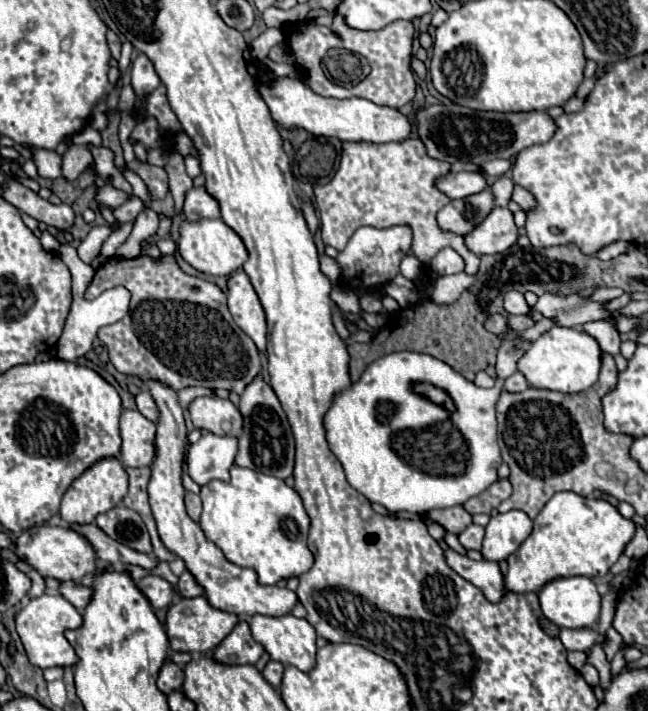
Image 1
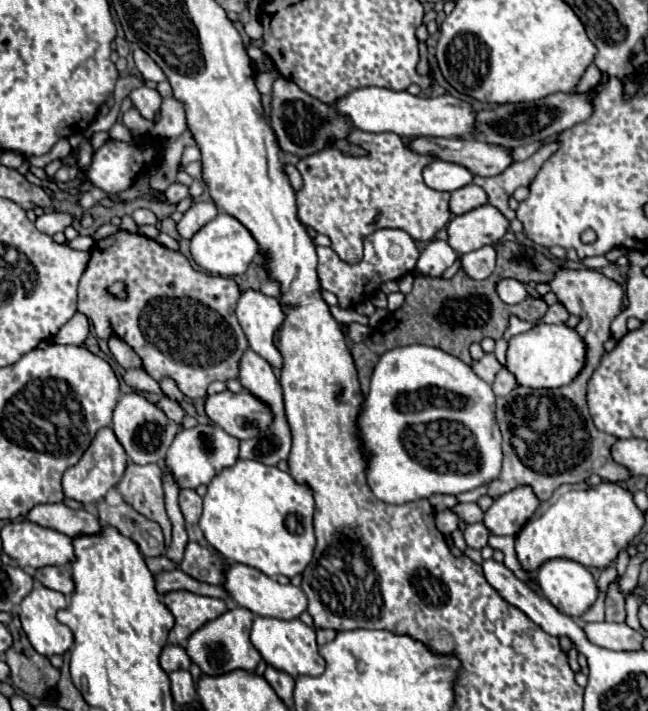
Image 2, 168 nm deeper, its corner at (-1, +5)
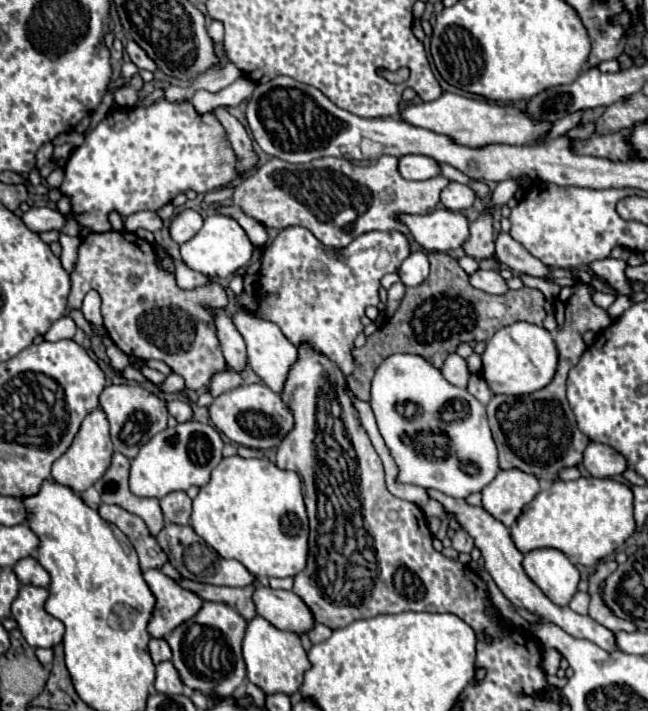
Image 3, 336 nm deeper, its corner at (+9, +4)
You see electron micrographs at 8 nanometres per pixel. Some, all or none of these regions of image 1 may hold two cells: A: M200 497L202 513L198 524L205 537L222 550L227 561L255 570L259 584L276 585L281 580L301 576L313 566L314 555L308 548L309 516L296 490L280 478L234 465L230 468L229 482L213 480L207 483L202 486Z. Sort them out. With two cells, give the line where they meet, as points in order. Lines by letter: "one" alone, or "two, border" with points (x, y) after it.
A: one

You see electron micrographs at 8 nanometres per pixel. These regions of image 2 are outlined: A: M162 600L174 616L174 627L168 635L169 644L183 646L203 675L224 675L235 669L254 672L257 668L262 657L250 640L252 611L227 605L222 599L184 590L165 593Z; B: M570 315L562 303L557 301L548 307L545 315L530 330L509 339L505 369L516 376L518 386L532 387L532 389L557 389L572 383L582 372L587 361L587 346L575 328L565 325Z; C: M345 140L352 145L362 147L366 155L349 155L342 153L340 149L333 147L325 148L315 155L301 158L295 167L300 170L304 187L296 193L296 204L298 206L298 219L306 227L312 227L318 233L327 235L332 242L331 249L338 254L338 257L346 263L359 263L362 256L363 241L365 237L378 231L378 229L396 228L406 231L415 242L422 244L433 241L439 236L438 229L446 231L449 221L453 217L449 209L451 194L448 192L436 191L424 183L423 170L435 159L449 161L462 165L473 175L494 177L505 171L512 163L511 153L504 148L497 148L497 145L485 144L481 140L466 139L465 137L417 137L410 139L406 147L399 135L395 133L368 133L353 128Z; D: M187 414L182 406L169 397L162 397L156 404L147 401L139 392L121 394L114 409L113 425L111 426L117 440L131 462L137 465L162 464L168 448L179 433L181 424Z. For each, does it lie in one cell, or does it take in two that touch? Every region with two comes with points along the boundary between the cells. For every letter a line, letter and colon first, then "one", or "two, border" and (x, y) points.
A: two, border (230, 606), (214, 620), (210, 620), (198, 628), (187, 639), (184, 647)
B: two, border (535, 323), (551, 324), (562, 322), (564, 324)
C: two, border (408, 146), (417, 152), (430, 153), (435, 158)
D: two, border (156, 404), (155, 406), (169, 419), (174, 420), (178, 424)

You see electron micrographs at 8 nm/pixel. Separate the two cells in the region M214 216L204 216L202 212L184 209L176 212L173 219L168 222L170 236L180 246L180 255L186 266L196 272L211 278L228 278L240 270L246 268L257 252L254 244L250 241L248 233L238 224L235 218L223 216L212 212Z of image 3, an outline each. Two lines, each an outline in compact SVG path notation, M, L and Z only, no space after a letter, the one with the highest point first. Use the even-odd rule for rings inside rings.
M184 209L176 212L173 219L168 222L170 236L179 245L185 244L194 238L203 225L204 214L196 210Z
M212 212L214 216L204 216L202 228L194 238L180 245L180 255L186 266L196 272L211 278L228 278L240 270L246 268L257 252L254 244L250 241L248 233L238 224L235 218L223 216L223 214Z

